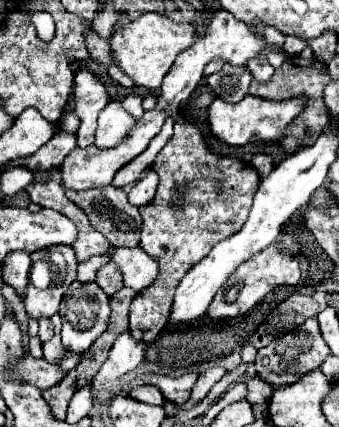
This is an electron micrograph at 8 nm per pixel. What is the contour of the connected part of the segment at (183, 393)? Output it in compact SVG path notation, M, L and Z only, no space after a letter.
M191 373L191 375L183 375L179 379L169 379L169 377L163 377L163 375L149 375L149 377L143 377L143 379L135 379L131 383L131 387L137 387L137 385L155 385L161 389L163 397L175 405L185 405L185 401L189 399L189 393L191 393L191 387L195 385L195 379L197 379L197 373Z

